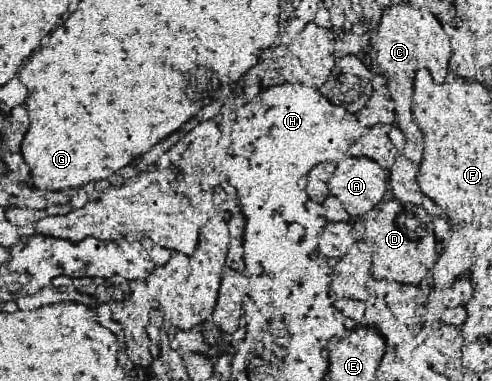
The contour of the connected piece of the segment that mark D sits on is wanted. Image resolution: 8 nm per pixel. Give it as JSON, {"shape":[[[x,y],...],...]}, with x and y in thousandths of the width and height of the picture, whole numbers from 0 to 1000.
{"shape":[[[785,533],[768,549],[768,559],[752,575],[744,596],[744,633],[752,643],[752,664],[760,680],[756,727],[780,732],[789,743],[821,743],[821,748],[854,748],[882,685],[886,685],[886,627],[878,606],[878,570],[854,559],[850,549],[817,533]]]}

